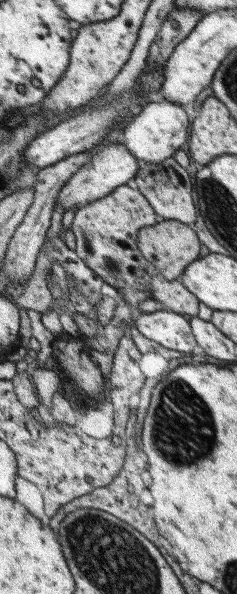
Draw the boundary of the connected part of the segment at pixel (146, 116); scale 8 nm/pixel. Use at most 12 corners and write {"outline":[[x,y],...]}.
{"outline":[[155,97],[123,130],[139,161],[175,157],[187,143],[189,113]]}

